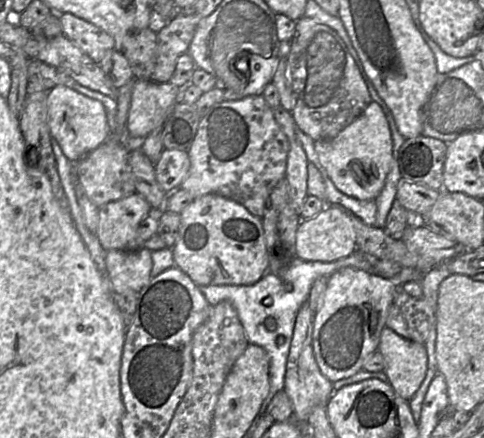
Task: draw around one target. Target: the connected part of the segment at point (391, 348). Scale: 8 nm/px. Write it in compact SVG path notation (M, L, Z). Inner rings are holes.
M385 326L380 334L378 351L384 360L383 372L389 378L389 385L399 397L409 401L426 375L425 345L407 340Z

